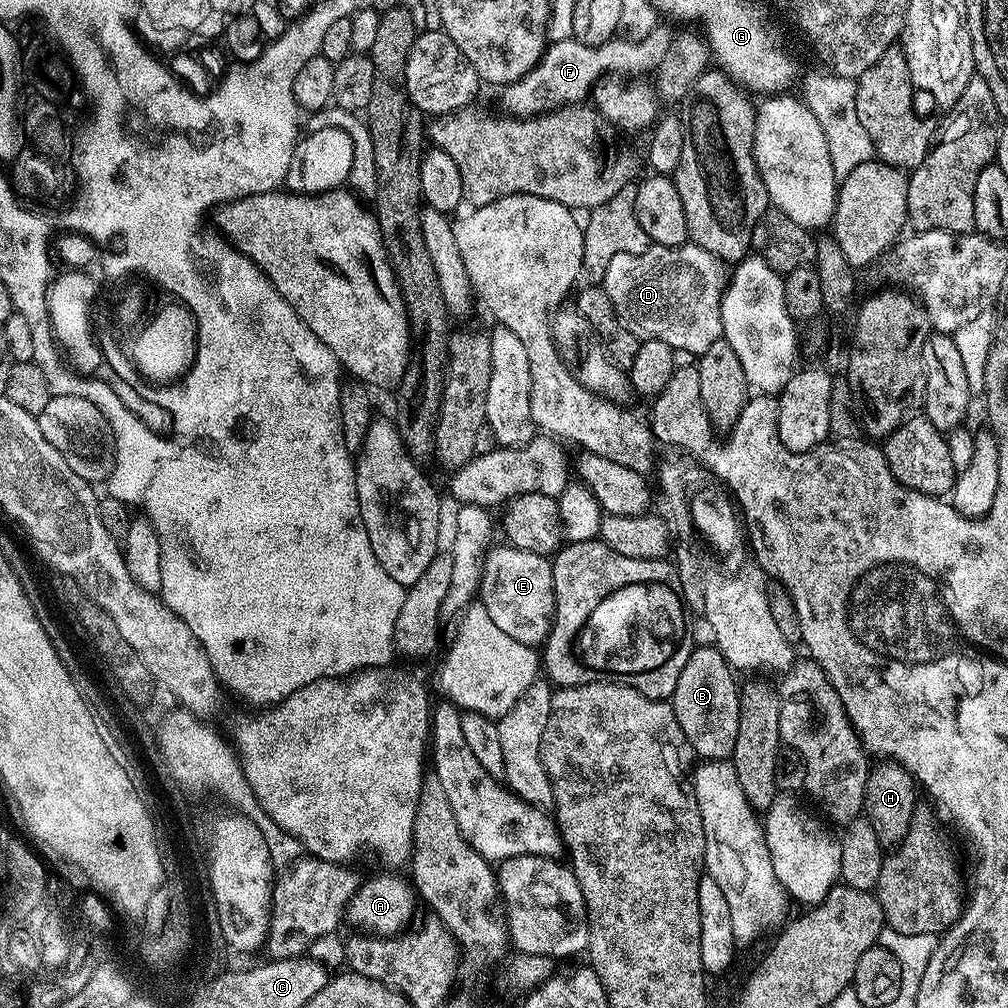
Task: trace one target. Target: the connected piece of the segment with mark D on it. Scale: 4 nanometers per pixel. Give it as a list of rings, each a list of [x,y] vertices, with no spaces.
[[[691,242],[680,245],[660,245],[653,243],[642,254],[614,254],[602,287],[610,298],[622,326],[630,330],[640,340],[666,342],[677,353],[689,352],[689,357],[698,358],[709,346],[714,346],[723,337],[722,306],[726,285],[725,261],[714,254],[702,250],[702,246]]]

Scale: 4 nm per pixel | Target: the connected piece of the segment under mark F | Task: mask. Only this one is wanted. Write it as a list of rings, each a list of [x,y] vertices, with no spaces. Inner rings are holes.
[[[657,26],[641,40],[613,38],[605,44],[586,46],[571,38],[556,38],[544,49],[544,57],[535,64],[521,80],[503,85],[499,89],[500,104],[512,118],[543,116],[568,104],[578,104],[589,99],[590,93],[605,79],[607,72],[617,72],[620,78],[640,78],[643,72],[655,73],[658,62],[662,62],[670,46],[673,29]],[[589,91],[589,92],[588,92]]]

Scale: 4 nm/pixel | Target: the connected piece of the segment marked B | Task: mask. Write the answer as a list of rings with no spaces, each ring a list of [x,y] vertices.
[[[715,646],[693,647],[686,666],[682,666],[682,674],[678,674],[678,686],[670,703],[678,718],[678,726],[682,726],[682,734],[686,734],[693,753],[701,761],[729,759],[738,739],[740,693],[738,680],[732,675],[732,665]]]

